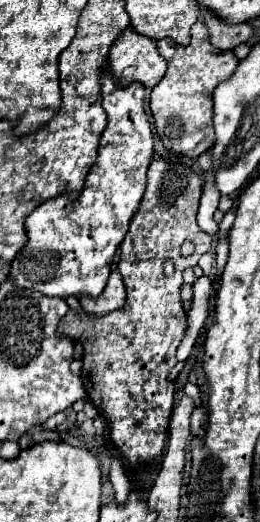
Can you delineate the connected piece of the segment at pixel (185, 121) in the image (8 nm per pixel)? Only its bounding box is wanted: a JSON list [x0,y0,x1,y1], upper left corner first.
[150,21,240,159]

